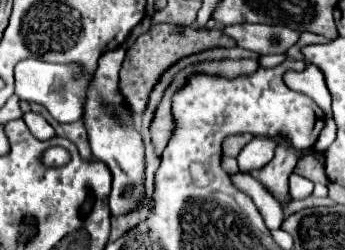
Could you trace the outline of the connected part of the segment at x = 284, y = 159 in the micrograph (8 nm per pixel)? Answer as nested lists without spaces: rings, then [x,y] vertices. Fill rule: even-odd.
[[[278,145],[276,149],[276,155],[274,159],[264,165],[262,169],[256,169],[256,171],[248,171],[250,177],[254,179],[260,179],[260,183],[264,183],[264,187],[272,193],[272,197],[276,197],[276,201],[286,207],[292,197],[288,193],[288,177],[296,165],[296,161],[308,151],[296,151],[294,147],[290,145]]]

